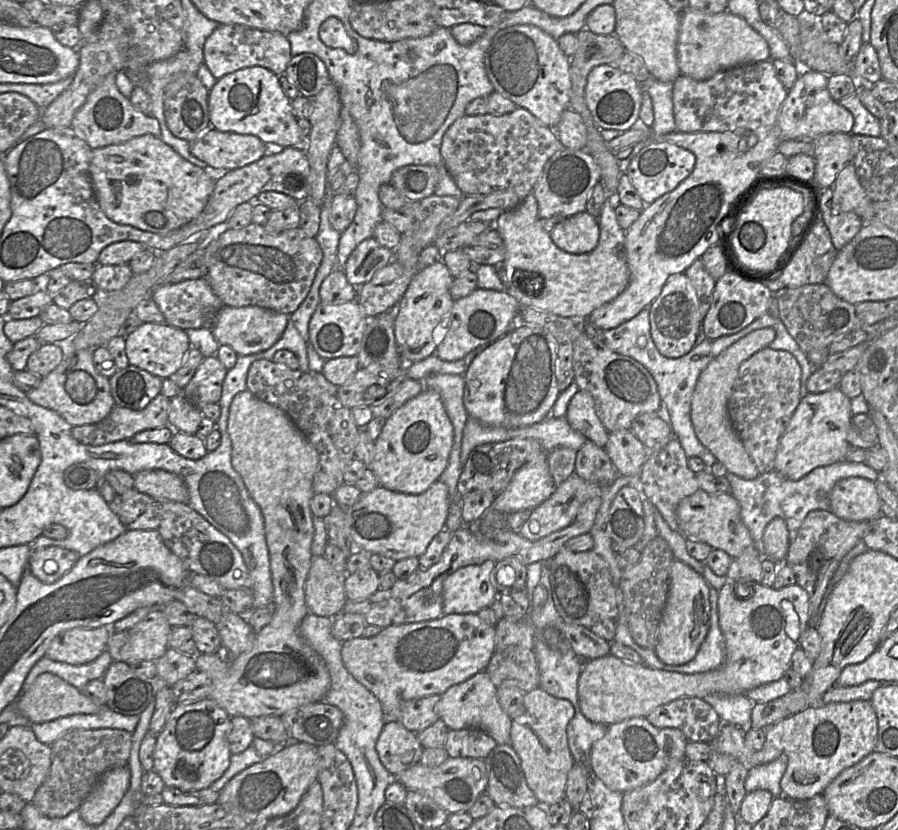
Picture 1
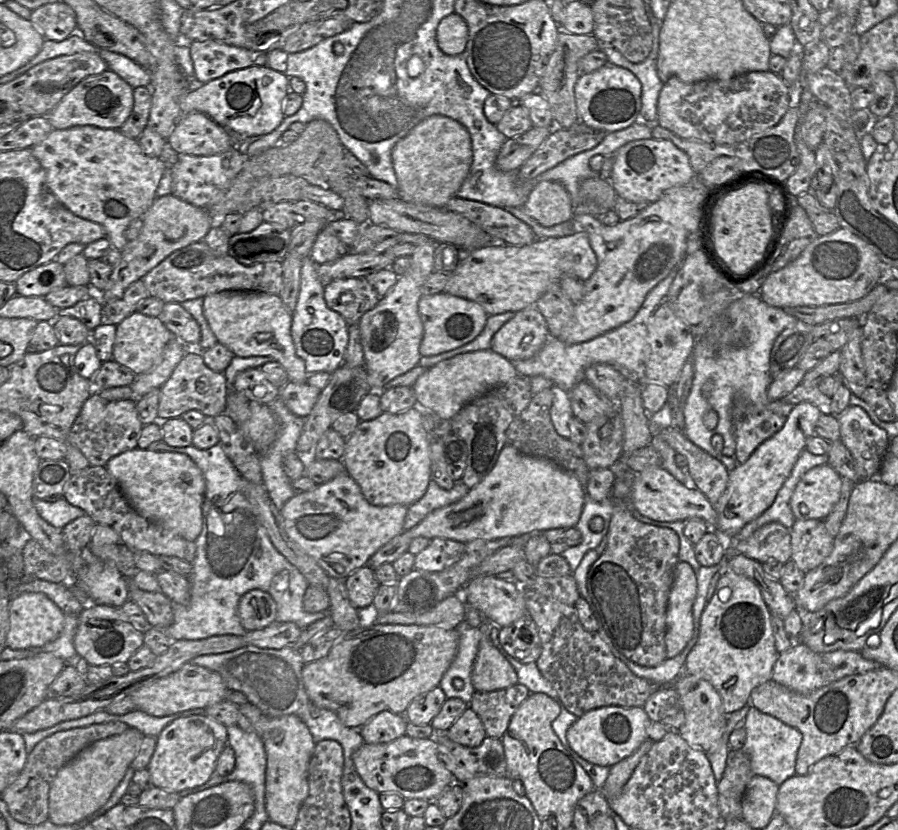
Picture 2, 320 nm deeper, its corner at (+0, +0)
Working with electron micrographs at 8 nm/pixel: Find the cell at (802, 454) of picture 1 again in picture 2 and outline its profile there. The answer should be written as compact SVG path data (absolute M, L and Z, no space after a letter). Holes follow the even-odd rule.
M801 402L792 408L783 427L761 443L749 459L729 472L728 484L717 503L716 531L723 540L736 535L747 523L768 509L790 475L806 441L815 434L815 424L822 412L812 403Z

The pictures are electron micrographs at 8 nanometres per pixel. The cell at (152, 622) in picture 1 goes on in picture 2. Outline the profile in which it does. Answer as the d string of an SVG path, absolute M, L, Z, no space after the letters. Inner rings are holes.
M88 604L78 614L78 626L74 635L74 648L77 657L84 658L90 665L115 665L127 662L130 657L144 645L144 630L126 619L120 607L106 604Z

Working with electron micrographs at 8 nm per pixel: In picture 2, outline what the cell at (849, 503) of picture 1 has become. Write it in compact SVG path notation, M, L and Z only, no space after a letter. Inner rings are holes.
M828 464L815 466L800 479L790 499L796 519L824 520L840 499L842 477Z

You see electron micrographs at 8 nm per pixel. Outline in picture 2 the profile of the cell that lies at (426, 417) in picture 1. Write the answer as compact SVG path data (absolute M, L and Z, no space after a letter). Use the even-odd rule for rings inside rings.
M415 406L402 413L381 413L370 421L360 421L351 436L346 438L341 458L344 471L358 484L364 498L374 506L411 506L426 493L431 480L429 443L423 426L423 410Z

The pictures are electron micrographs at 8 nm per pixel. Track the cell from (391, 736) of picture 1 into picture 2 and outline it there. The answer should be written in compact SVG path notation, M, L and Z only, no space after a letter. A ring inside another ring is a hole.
M382 711L359 728L364 743L383 744L406 735L407 720L404 715Z

